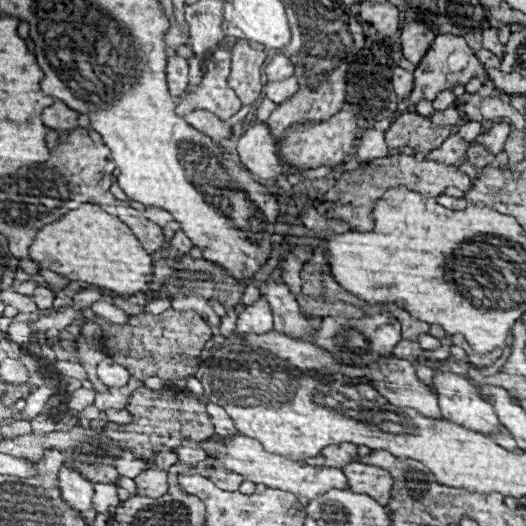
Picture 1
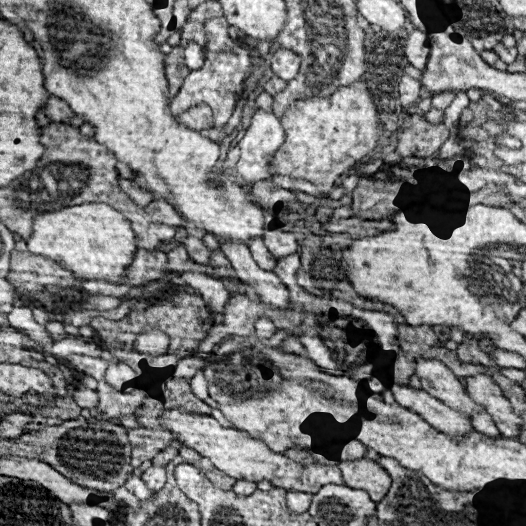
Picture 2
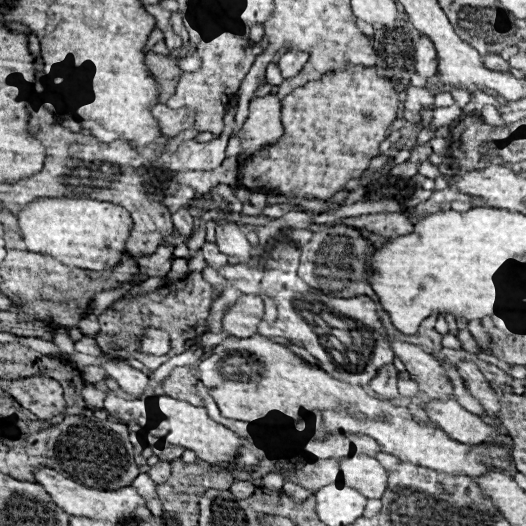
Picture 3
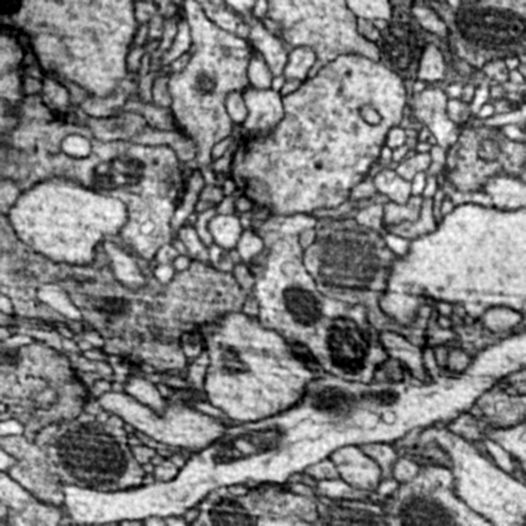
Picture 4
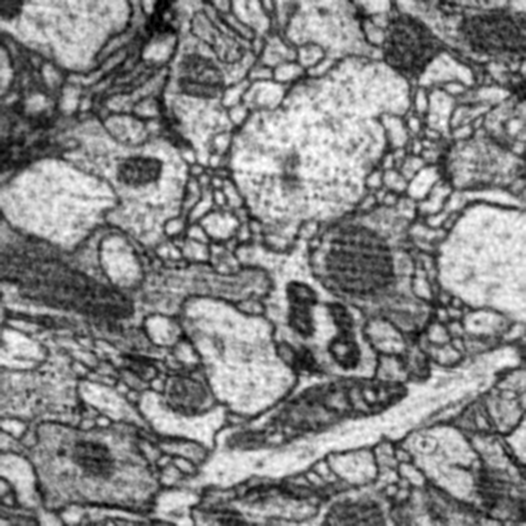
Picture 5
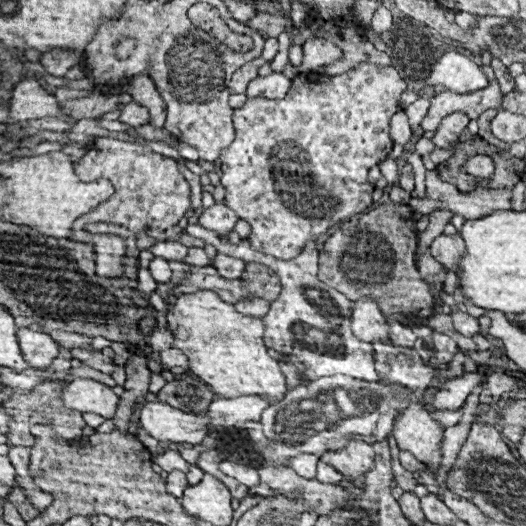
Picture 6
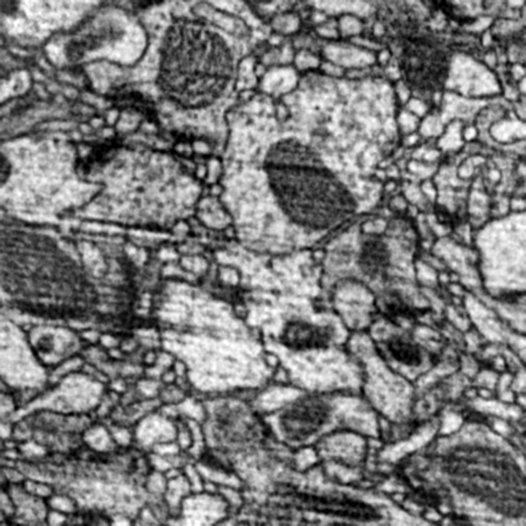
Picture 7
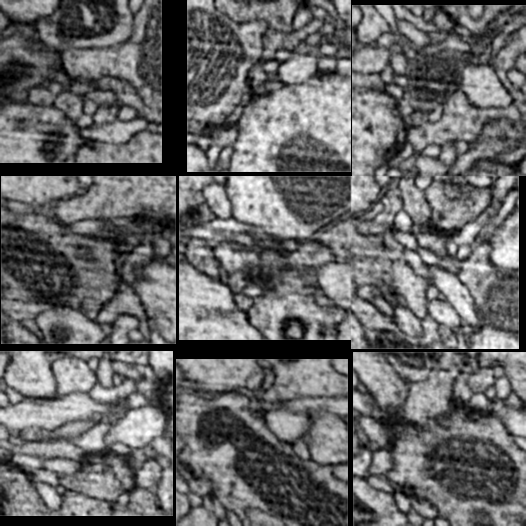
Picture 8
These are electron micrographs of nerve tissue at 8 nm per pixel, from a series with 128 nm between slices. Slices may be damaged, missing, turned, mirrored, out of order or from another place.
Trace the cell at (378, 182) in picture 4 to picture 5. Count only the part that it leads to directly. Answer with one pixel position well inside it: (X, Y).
(394, 181)

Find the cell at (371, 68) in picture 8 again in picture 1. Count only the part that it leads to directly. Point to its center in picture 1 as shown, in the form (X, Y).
(281, 68)

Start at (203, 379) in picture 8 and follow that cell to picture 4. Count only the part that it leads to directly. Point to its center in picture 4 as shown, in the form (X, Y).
(252, 374)

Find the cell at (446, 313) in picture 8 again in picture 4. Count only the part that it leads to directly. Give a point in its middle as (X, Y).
(498, 320)

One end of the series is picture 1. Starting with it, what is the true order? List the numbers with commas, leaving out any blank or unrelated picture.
1, 2, 3, 4, 5, 6, 7, 8

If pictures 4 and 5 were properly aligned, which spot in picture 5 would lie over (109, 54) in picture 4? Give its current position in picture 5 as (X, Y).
(109, 54)

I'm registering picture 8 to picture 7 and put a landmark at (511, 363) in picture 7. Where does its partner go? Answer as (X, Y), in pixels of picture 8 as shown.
(513, 364)

